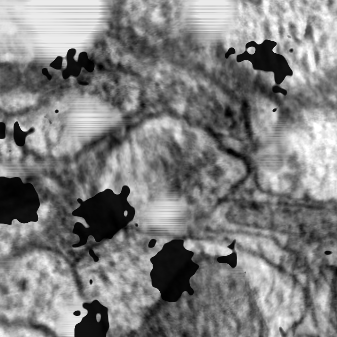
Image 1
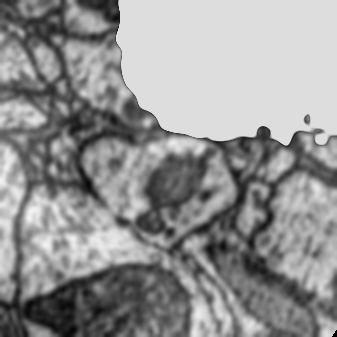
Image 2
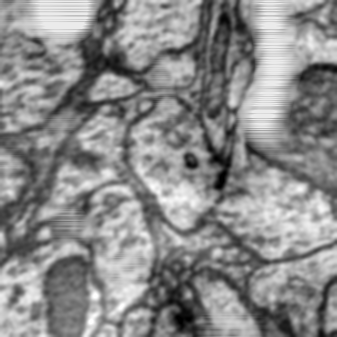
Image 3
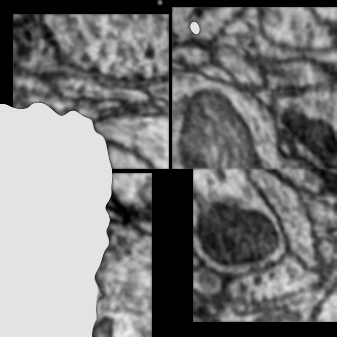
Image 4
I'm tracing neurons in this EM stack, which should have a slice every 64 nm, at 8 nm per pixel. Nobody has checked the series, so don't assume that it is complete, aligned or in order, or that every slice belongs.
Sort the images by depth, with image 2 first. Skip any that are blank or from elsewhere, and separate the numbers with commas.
2, 1, 3, 4

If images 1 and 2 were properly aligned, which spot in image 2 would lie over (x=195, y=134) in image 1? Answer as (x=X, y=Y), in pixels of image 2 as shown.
(x=217, y=150)

